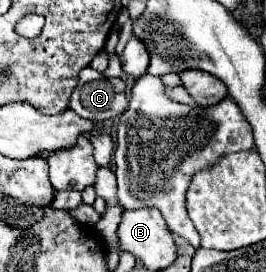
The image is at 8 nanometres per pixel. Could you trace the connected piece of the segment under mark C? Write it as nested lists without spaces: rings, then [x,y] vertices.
[[[87,66],[79,72],[79,84],[69,98],[69,108],[87,120],[111,120],[125,112],[127,102],[121,78],[105,78]]]

